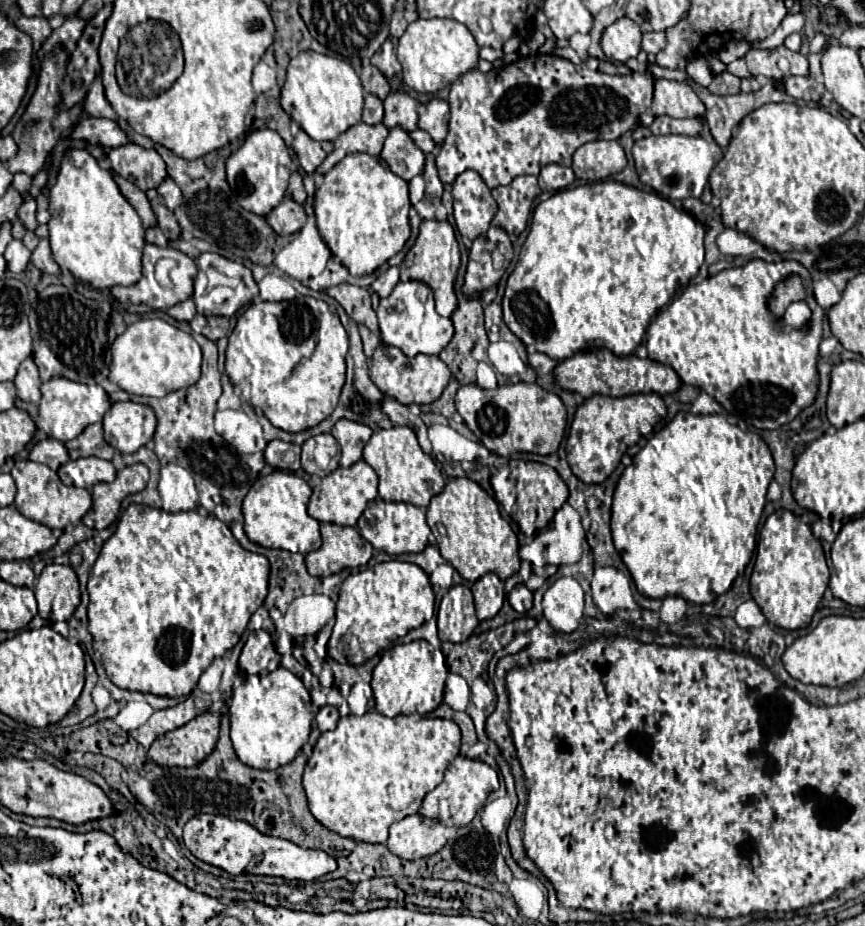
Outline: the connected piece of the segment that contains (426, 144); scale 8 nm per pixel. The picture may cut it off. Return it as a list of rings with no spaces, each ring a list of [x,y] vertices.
[[[413,130],[413,132],[409,132],[409,136],[411,136],[411,140],[415,142],[415,146],[419,148],[419,150],[423,150],[425,154],[429,154],[429,152],[433,152],[433,148],[435,148],[435,142],[431,140],[431,136],[427,134],[427,132],[423,132],[423,130]]]

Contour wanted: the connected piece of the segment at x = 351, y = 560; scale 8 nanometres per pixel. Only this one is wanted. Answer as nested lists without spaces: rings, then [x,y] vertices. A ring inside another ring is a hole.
[[[321,524],[321,538],[321,548],[305,556],[311,576],[331,576],[345,568],[365,566],[373,554],[373,546],[359,536],[357,528]]]

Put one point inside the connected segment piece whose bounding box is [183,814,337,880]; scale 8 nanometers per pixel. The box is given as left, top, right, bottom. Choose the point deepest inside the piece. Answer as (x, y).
(234, 845)

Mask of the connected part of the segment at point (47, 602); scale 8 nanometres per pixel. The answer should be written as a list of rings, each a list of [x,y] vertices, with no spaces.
[[[63,564],[45,566],[33,592],[39,604],[39,616],[49,624],[69,620],[81,596],[75,570]]]

